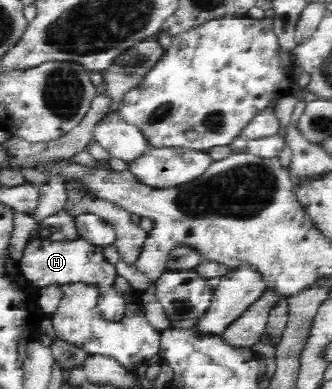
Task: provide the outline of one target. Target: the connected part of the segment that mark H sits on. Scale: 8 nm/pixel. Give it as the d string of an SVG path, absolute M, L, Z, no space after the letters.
M39 237L33 239L31 243L26 243L25 249L21 253L23 260L20 262L20 273L25 277L25 280L35 287L35 289L49 287L49 285L67 285L67 283L85 284L91 285L97 290L97 306L102 312L103 318L107 321L121 321L121 318L125 316L128 309L128 297L124 291L120 291L116 284L118 283L117 269L114 265L108 263L103 255L103 248L93 245L90 241L87 241L81 237L75 239L75 241L55 241L51 239L40 239Z

